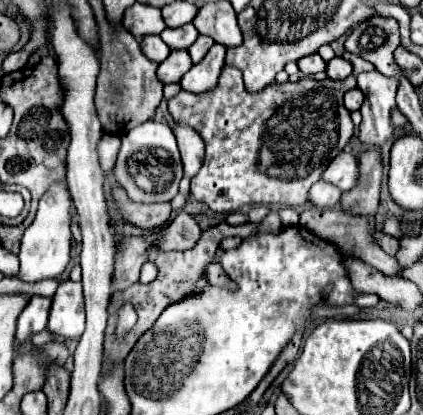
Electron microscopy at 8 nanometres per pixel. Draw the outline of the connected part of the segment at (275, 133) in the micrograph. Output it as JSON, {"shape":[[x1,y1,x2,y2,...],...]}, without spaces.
{"shape":[[348,51,343,53,342,57,354,63,354,75,352,75,350,79,346,79,346,81,332,81,332,79,314,81,312,77,302,77,302,79,296,81,296,83,292,83,292,81,288,81,288,83,276,83,276,81,274,81,274,83,266,85,262,91,250,93,250,91,246,91,246,87,244,87,242,71,236,69,236,67,226,65,226,67,222,69,220,79,218,79,218,83,216,83,214,89,204,91,204,93,180,91,180,93,174,95,172,99,168,99,168,109,170,109,170,113,172,113,172,117,174,117,174,121,180,121,180,123,184,123,184,125,194,127,194,129,200,133,200,137,204,139,204,143,206,143,206,159,204,159,204,163,202,163,198,175,192,177,190,195,194,195,196,201,206,203,206,205,208,205,212,211,216,211,216,213,230,213,230,211,238,211,238,209,244,207,244,205,260,205,260,203,266,203,266,205,290,205,290,207,304,205,304,203,308,201,308,191,310,191,310,187,322,177,322,173,324,173,324,169,328,167,328,163,344,149,344,145,346,145,346,143,350,141,350,137,354,135,354,123,352,123,352,119,350,119,350,111,344,107,344,101,342,101,342,99,344,99,344,93,346,93,350,87,356,87,356,75,358,75,360,71,370,71,370,69,372,69,372,65,370,65,368,61,364,61,362,57,356,57,356,55,348,53]]}

